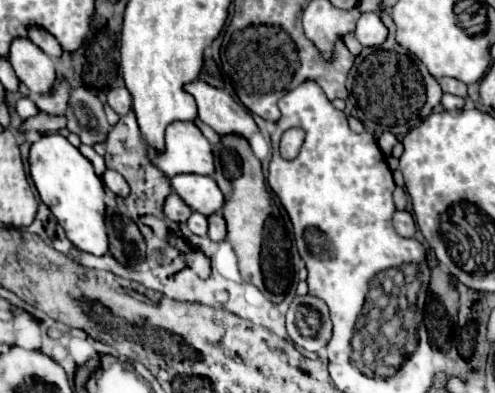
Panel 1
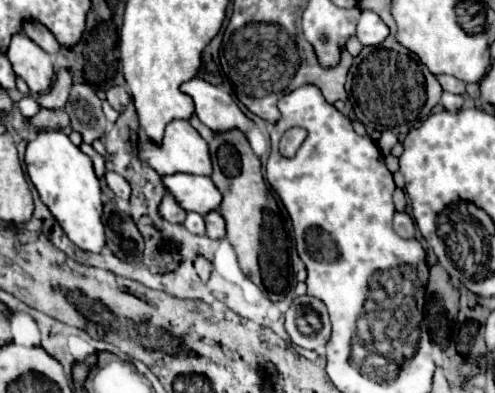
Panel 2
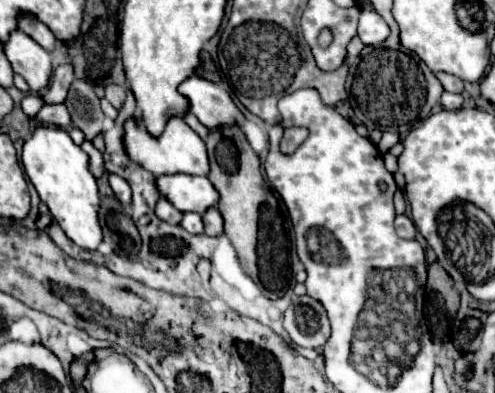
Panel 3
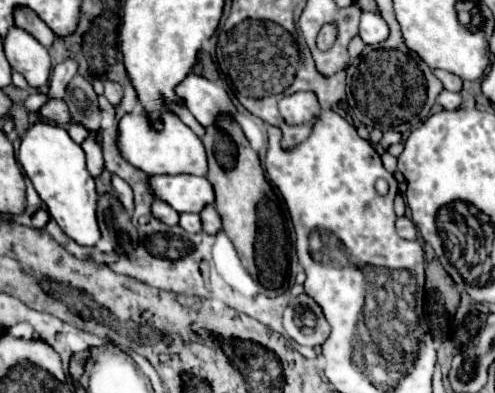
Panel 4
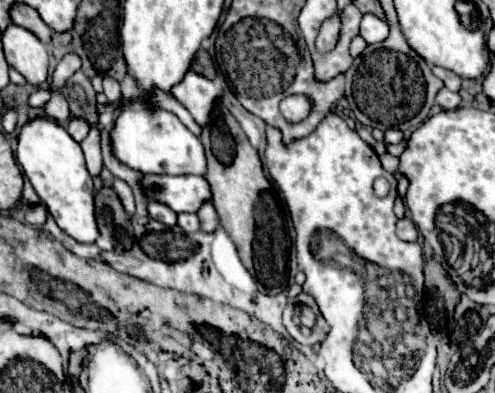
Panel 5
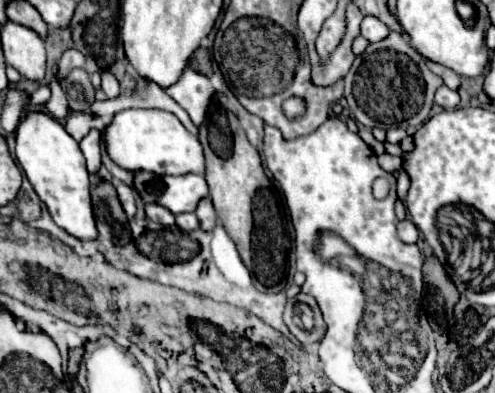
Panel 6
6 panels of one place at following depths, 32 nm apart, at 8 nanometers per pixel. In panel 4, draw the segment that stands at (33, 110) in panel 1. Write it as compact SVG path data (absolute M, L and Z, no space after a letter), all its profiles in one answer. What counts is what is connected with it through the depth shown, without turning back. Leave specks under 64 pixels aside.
M34 92L34 94L30 94L30 96L26 98L26 108L28 108L28 110L40 110L40 108L46 104L46 98L48 98L48 94L44 94L44 92Z

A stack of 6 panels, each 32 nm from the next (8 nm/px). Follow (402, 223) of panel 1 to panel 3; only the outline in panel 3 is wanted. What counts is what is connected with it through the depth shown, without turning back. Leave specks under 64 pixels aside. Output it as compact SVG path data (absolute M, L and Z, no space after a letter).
M396 216L396 232L398 232L398 236L400 238L408 238L408 240L412 240L414 236L416 236L416 226L412 224L412 220L408 218L408 216Z

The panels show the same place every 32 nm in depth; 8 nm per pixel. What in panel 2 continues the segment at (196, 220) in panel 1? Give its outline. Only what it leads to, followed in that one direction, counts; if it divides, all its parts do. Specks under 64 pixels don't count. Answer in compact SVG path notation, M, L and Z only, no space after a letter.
M188 212L186 220L184 220L184 228L190 230L192 234L204 234L204 218L196 212Z

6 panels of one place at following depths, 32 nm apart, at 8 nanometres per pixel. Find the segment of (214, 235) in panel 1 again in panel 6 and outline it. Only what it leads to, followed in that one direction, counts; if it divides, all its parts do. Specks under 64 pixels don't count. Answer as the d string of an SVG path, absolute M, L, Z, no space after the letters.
M204 196L198 206L196 206L196 216L200 220L200 228L202 230L210 230L216 224L216 212L212 208L212 200L210 196Z

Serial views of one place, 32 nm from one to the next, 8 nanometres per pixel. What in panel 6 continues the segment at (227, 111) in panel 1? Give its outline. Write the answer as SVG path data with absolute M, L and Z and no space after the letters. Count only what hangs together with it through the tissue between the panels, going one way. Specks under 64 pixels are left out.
M186 66L180 80L164 90L170 98L174 98L188 112L190 120L196 126L200 126L204 122L208 100L212 98L212 92L214 92L210 80L204 74Z

